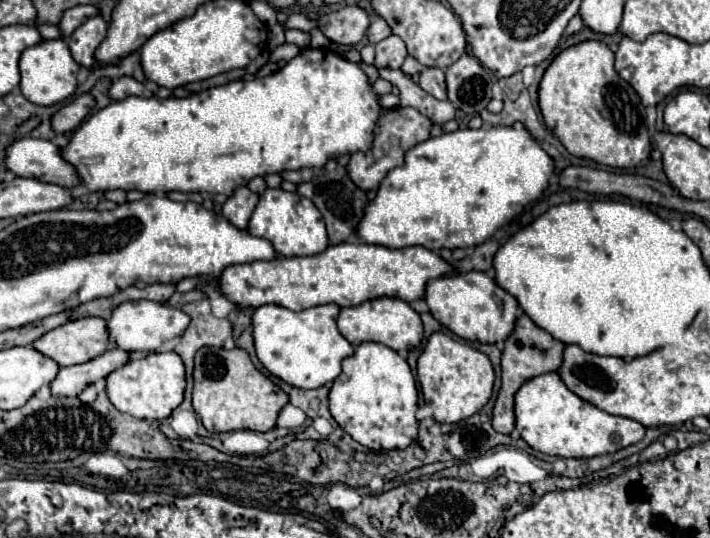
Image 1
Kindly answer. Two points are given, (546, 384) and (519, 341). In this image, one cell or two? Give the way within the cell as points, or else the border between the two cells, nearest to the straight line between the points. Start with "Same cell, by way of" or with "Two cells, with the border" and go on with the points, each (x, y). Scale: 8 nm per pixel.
Two cells, with the border (516, 428), (514, 406), (517, 391), (527, 381), (533, 380), (533, 377), (557, 372)

